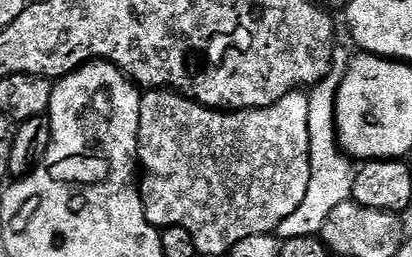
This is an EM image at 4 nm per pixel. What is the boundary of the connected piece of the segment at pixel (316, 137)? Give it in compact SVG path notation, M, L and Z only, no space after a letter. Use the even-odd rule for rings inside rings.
M342 43L335 44L334 58L330 61L330 69L322 76L321 81L309 90L308 96L308 139L310 140L310 178L308 179L308 192L304 195L304 203L284 219L280 227L283 238L296 239L299 235L319 236L328 220L328 215L334 208L340 207L340 203L351 200L352 183L356 165L351 158L342 151L338 143L338 129L334 125L334 108L338 92L342 86L342 80L346 74L347 67L352 60L351 46ZM350 48L350 49L349 49Z

